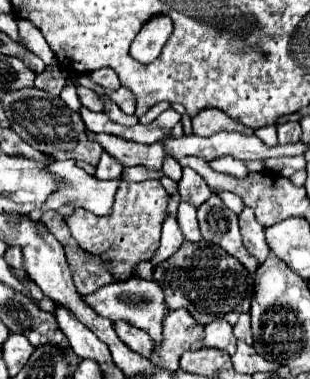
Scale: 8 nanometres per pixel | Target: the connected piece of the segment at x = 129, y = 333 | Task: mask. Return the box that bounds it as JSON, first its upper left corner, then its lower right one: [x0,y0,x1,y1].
[113,321,153,357]

